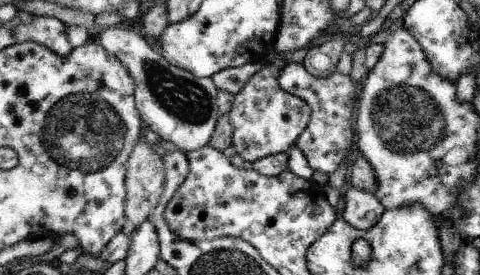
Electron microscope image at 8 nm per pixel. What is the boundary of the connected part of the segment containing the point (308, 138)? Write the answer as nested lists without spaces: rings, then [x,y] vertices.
[[[288,64],[282,68],[279,82],[285,91],[296,95],[311,108],[311,120],[308,126],[300,133],[296,146],[304,154],[312,170],[324,172],[329,175],[338,168],[342,159],[346,159],[346,153],[350,149],[354,136],[350,117],[353,101],[358,97],[355,92],[356,83],[350,80],[349,75],[340,75],[334,72],[324,79],[312,76],[303,64]]]

